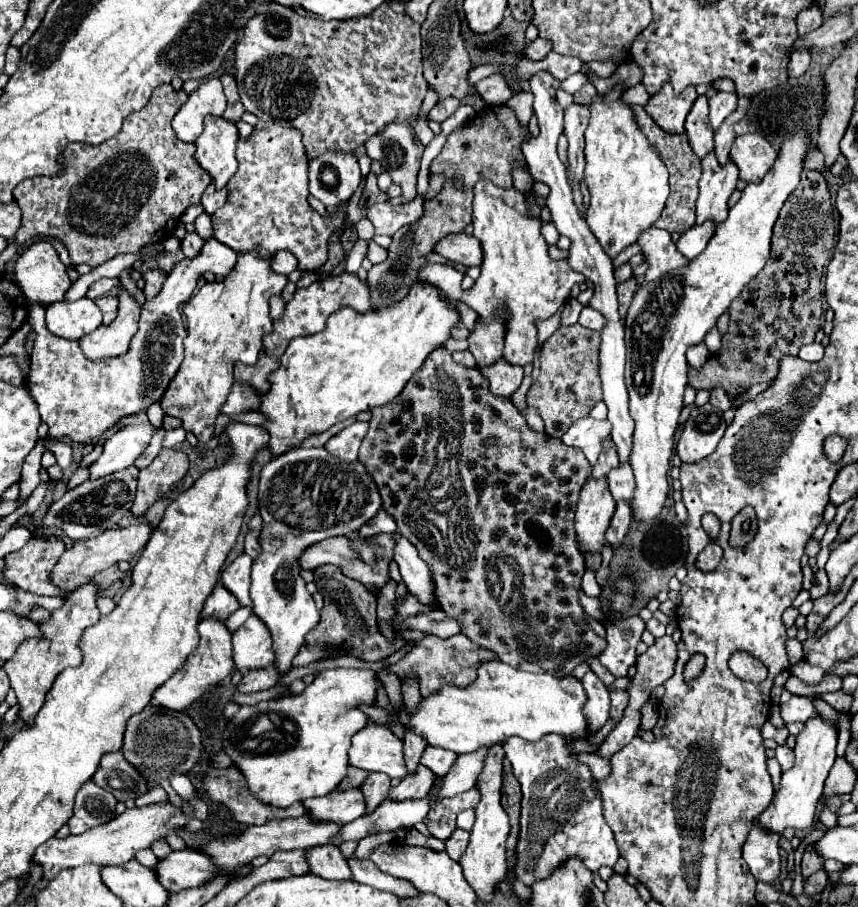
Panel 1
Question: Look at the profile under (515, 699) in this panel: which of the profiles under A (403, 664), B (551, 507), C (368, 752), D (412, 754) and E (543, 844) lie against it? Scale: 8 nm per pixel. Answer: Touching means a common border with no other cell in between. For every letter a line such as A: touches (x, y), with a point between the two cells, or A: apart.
A: touches (460, 686)
B: touches (530, 672)
C: touches (378, 724)
D: touches (418, 734)
E: touches (539, 738)

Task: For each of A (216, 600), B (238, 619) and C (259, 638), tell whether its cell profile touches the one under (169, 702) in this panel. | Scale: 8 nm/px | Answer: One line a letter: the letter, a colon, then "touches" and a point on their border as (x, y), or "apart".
A: touches (213, 618)
B: touches (227, 628)
C: touches (232, 651)

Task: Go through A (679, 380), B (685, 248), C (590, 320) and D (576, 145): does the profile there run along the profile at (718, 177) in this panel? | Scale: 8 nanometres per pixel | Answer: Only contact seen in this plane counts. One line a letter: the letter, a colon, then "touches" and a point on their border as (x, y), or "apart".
A: touches (725, 218)
B: touches (706, 221)
C: apart
D: apart

